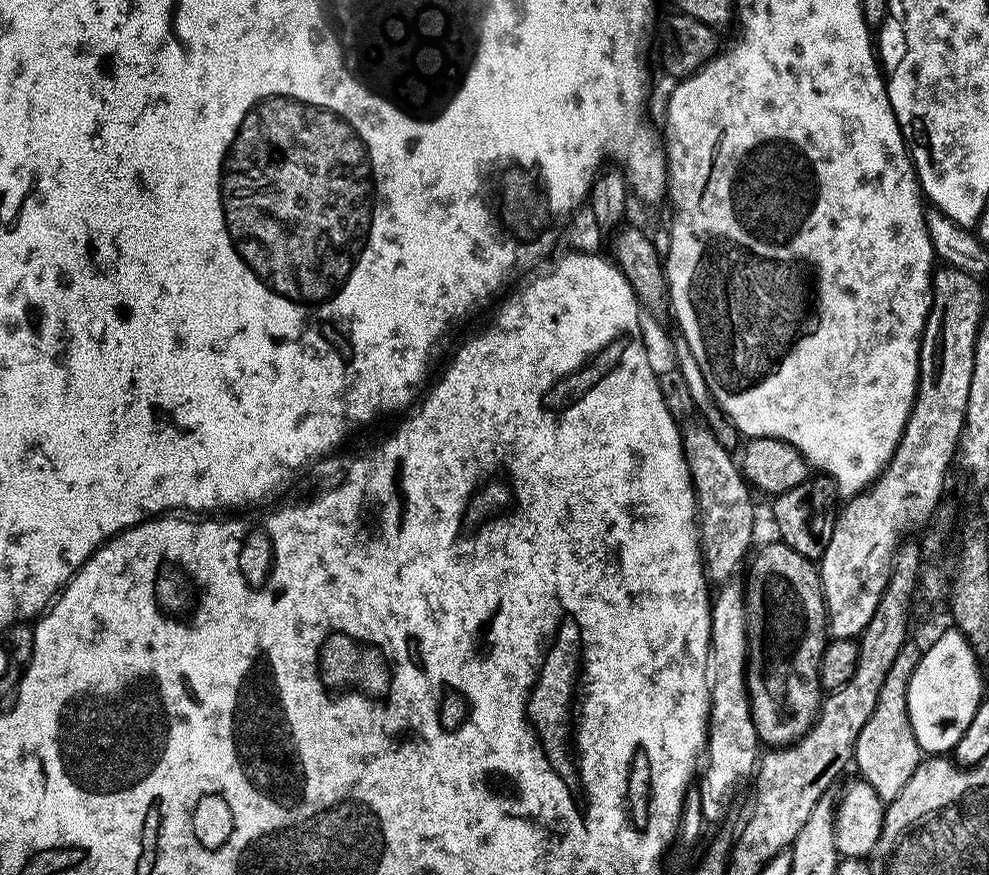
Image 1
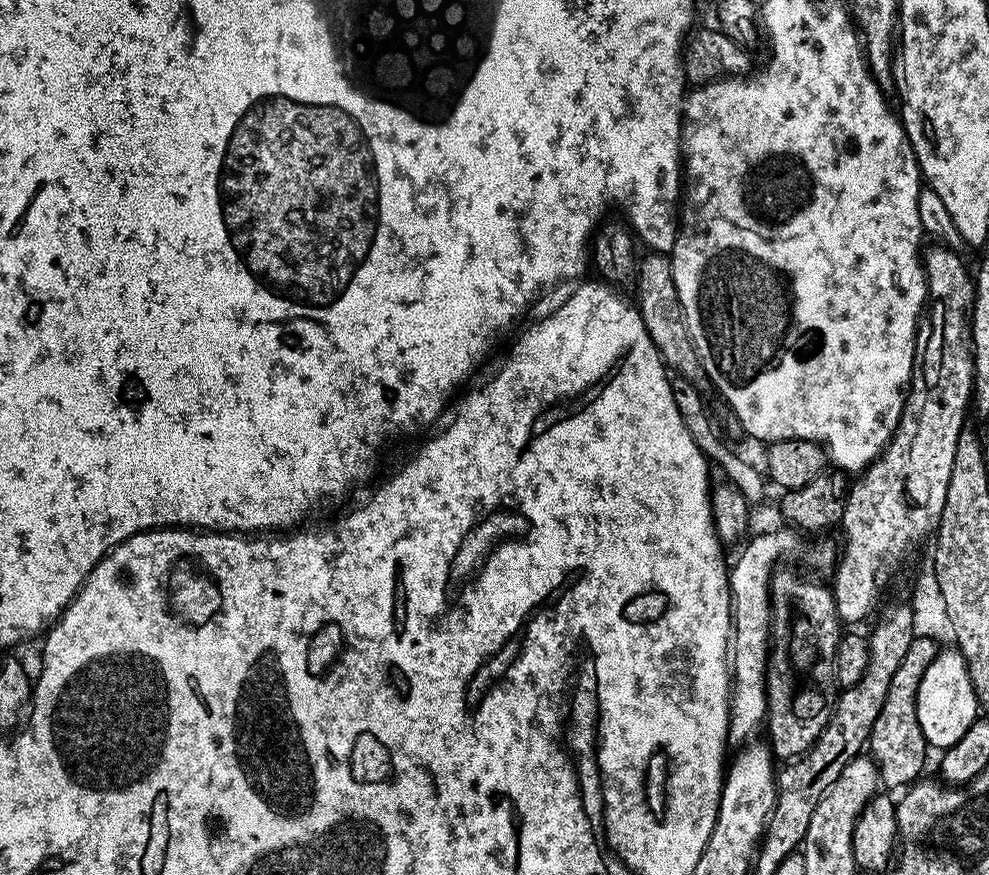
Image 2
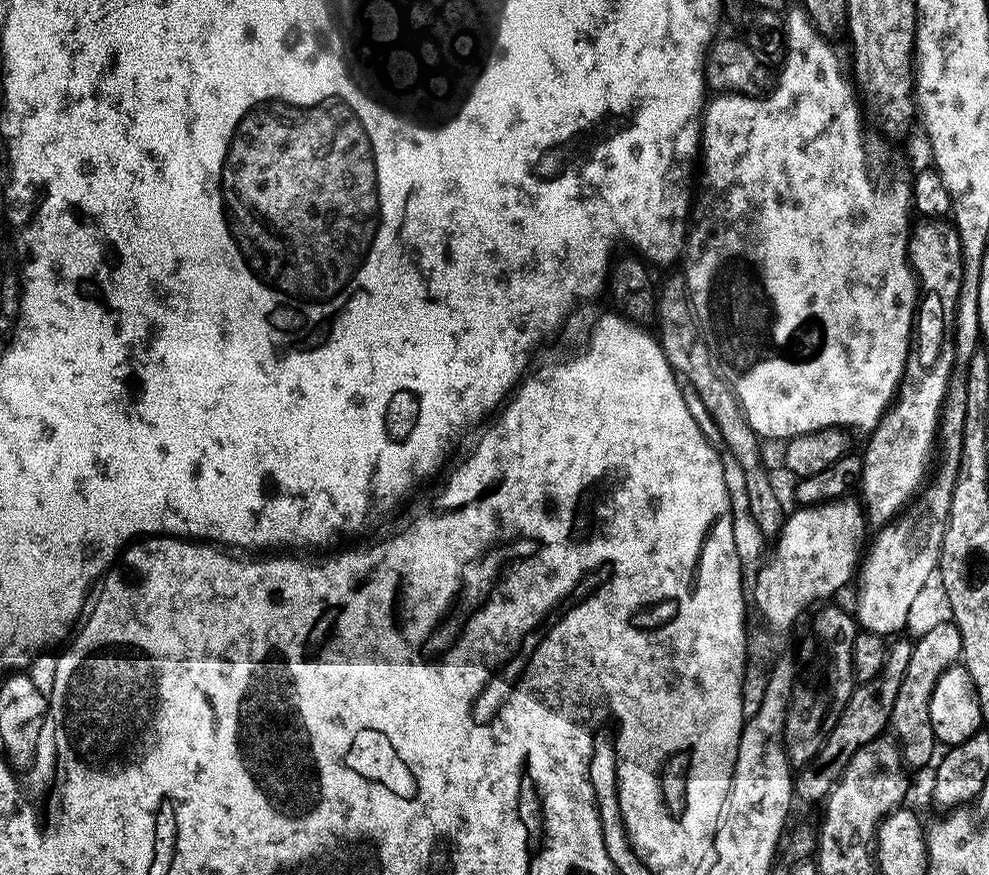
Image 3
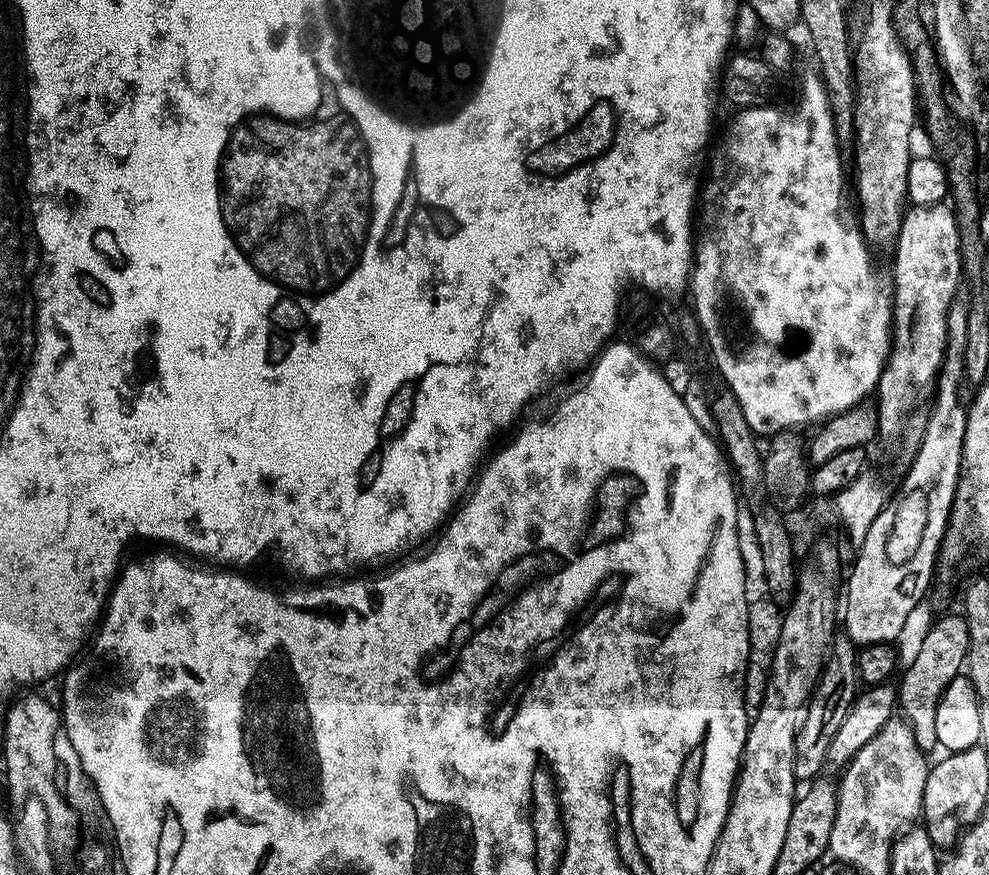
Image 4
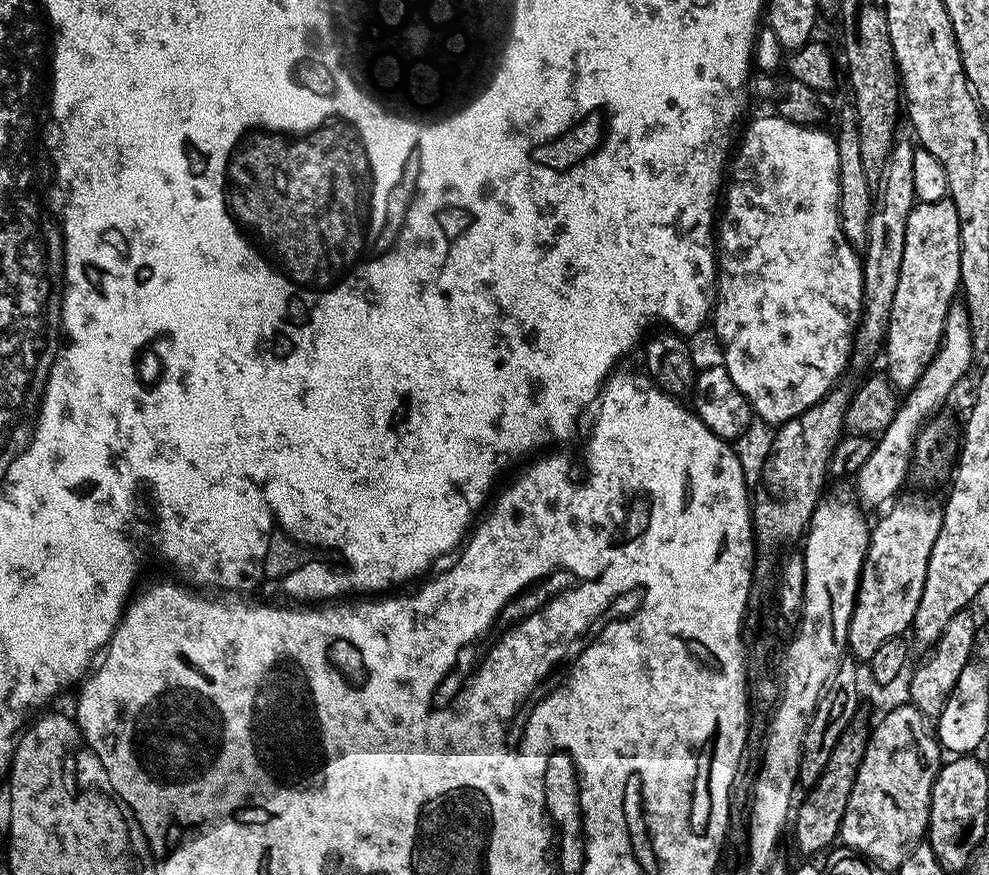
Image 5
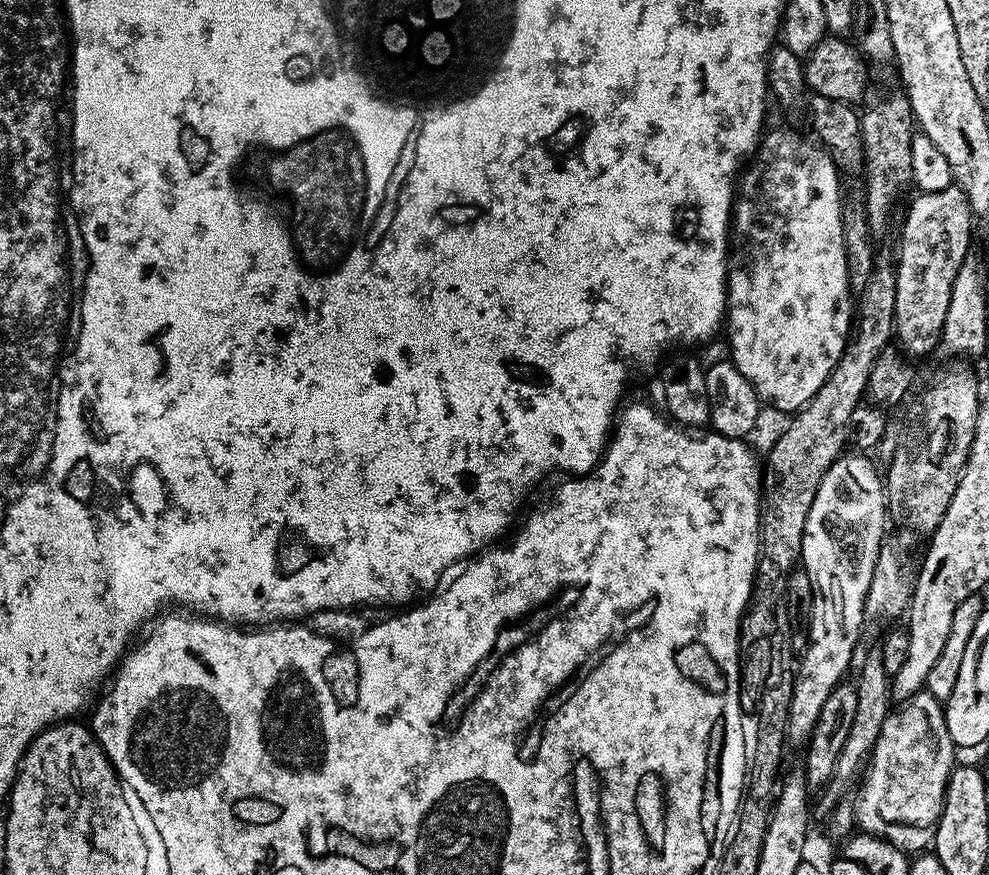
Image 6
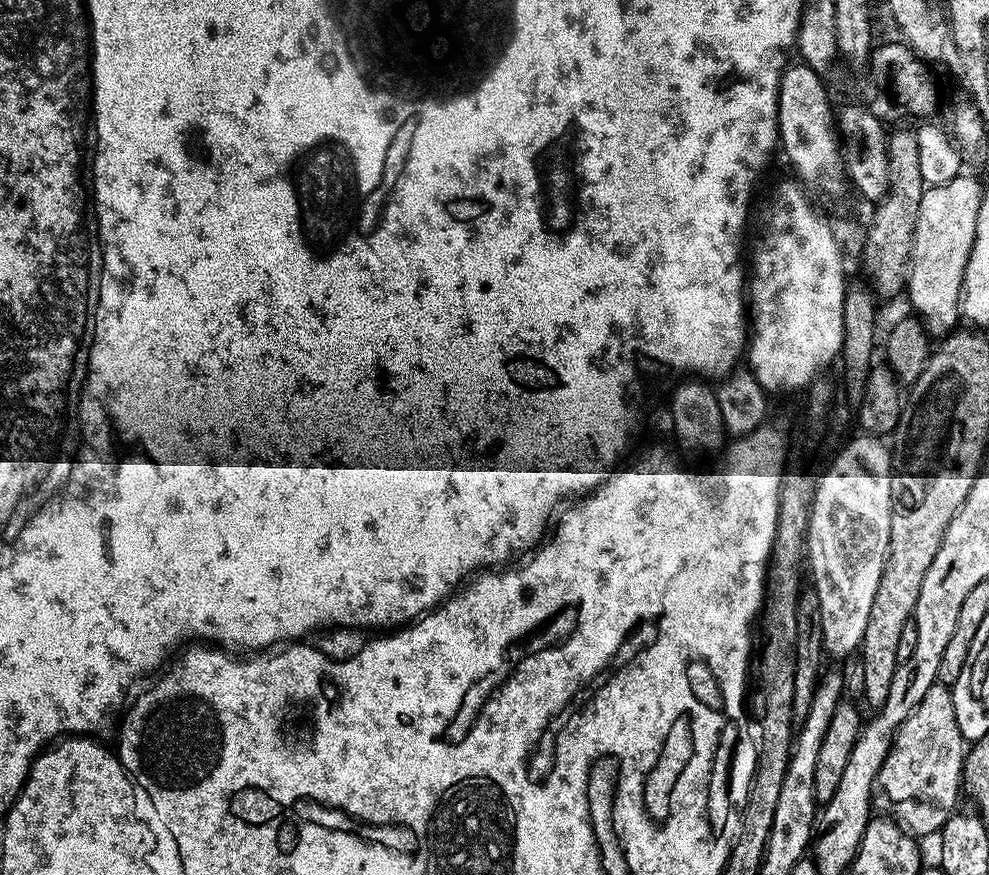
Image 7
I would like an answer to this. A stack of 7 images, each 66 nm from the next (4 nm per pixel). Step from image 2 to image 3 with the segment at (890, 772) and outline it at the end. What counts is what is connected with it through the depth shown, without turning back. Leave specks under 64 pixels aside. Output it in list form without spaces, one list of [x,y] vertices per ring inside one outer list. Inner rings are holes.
[[[945,622],[927,630],[926,634],[915,637],[914,644],[912,653],[906,656],[904,677],[898,686],[898,696],[894,698],[890,721],[891,735],[898,741],[903,763],[909,769],[924,768],[928,763],[933,763],[932,751],[938,748],[938,741],[932,733],[932,723],[928,717],[928,699],[940,674],[960,660],[962,638],[955,624]]]

